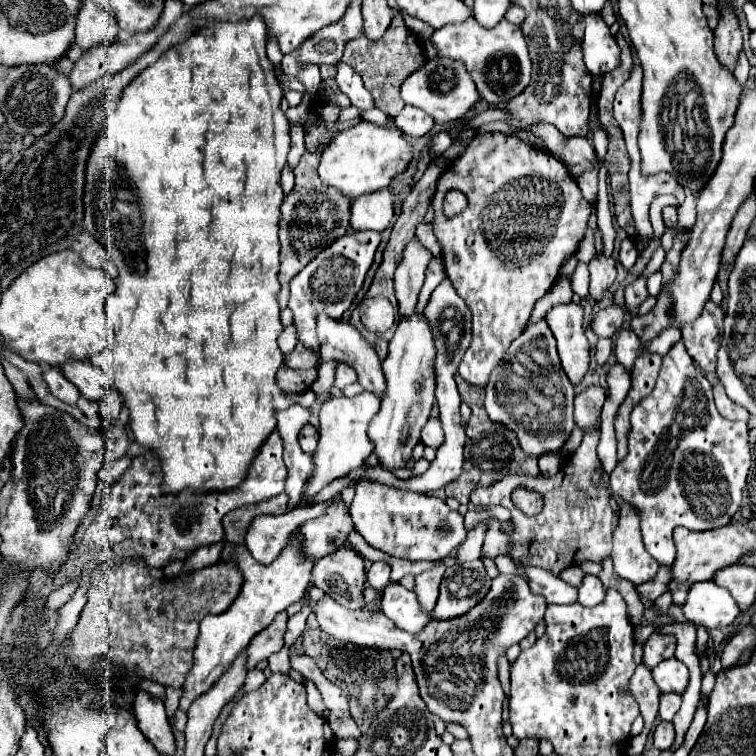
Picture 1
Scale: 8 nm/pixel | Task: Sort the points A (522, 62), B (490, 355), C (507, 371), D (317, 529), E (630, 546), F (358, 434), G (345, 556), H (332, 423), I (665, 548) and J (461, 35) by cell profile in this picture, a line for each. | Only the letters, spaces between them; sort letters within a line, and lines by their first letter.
A J
B
C
D
E
F H
G
I

